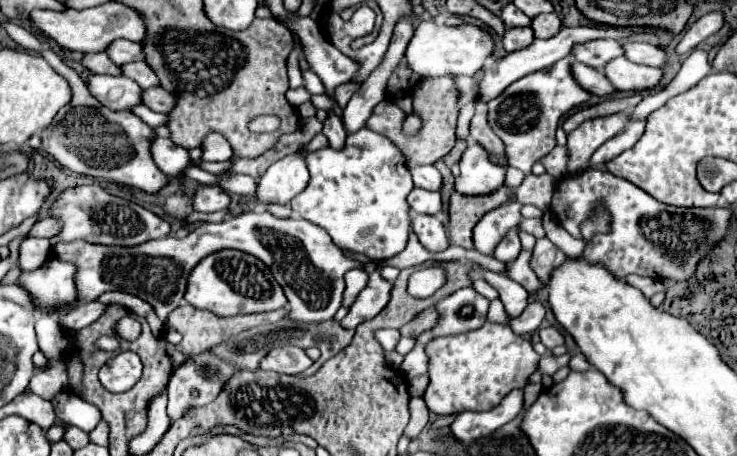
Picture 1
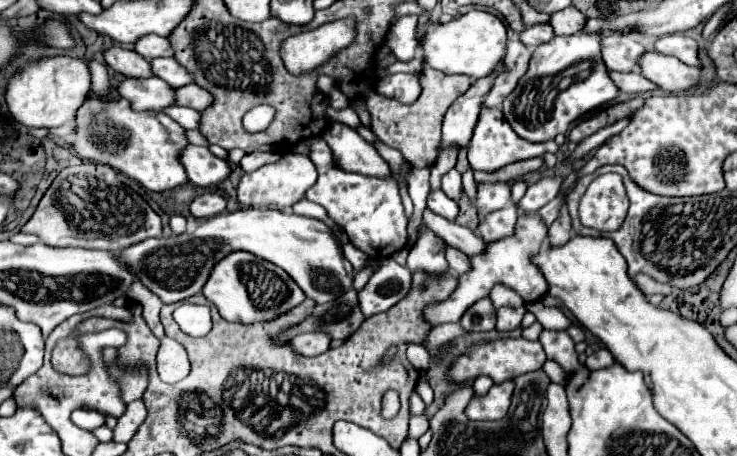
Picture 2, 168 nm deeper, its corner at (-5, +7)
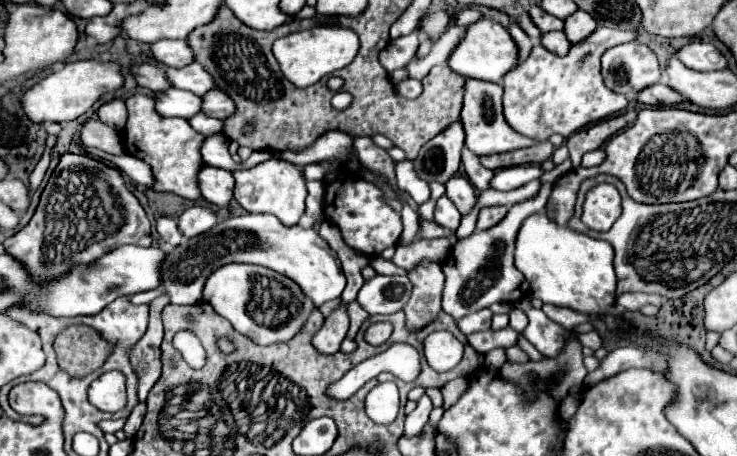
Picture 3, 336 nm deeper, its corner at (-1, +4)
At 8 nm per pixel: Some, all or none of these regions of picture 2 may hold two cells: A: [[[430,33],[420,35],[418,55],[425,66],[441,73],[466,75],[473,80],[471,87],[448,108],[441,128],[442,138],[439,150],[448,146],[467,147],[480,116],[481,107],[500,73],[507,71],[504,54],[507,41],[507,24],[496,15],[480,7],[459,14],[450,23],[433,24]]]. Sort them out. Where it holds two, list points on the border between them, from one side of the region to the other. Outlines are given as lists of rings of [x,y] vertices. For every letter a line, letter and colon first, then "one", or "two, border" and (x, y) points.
A: two, border (502, 59), (488, 74), (473, 80)

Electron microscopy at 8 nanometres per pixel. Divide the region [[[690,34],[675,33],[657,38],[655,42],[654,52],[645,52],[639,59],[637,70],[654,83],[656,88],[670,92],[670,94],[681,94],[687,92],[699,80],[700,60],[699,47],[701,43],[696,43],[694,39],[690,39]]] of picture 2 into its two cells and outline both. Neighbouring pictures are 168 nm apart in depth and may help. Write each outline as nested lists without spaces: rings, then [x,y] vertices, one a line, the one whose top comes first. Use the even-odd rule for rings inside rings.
[[[675,33],[657,38],[658,41],[655,42],[654,52],[676,57],[682,63],[699,67],[701,65],[699,60],[699,47],[701,43],[700,41],[696,43],[694,39],[686,37],[689,35],[686,33]]]
[[[645,52],[639,59],[637,70],[654,83],[656,88],[681,94],[687,92],[699,80],[700,68],[682,63],[676,57]]]

